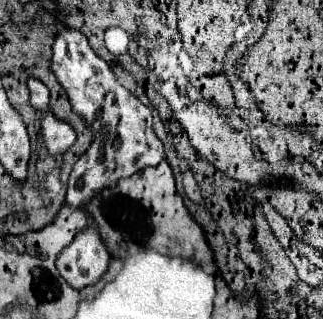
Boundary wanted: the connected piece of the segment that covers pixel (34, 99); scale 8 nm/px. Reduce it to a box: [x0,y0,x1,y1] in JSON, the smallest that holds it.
[27,77,49,109]

